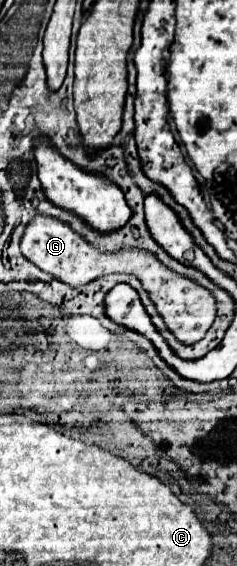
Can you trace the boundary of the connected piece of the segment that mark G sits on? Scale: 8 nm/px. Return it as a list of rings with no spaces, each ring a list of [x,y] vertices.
[[[36,215],[36,219],[26,227],[20,249],[22,249],[22,255],[30,263],[34,263],[38,269],[50,273],[54,279],[58,279],[70,287],[86,285],[102,275],[110,275],[110,273],[130,273],[130,275],[138,277],[142,287],[148,291],[152,303],[156,305],[158,315],[164,319],[166,327],[184,345],[192,345],[192,343],[200,341],[206,335],[206,331],[210,329],[210,325],[214,323],[216,301],[210,295],[210,291],[206,291],[198,283],[178,275],[178,273],[170,271],[148,251],[128,249],[128,251],[120,251],[120,253],[100,253],[94,247],[90,247],[80,235],[72,233],[72,229],[66,223],[62,223],[54,217],[44,217],[44,215]]]

